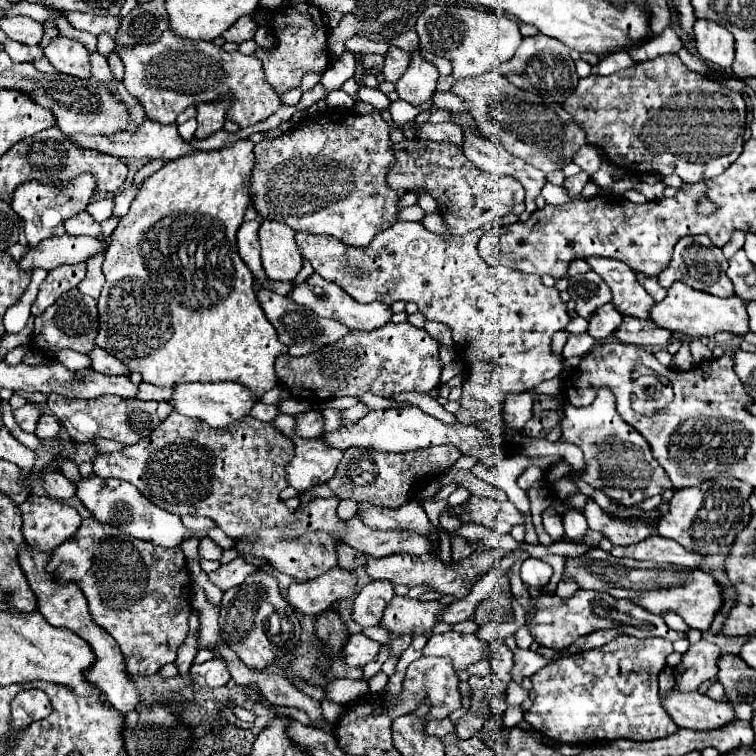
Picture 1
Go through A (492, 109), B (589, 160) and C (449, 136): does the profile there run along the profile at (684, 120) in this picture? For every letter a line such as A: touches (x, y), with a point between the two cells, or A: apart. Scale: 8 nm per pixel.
A: touches (575, 122)
B: touches (597, 148)
C: apart

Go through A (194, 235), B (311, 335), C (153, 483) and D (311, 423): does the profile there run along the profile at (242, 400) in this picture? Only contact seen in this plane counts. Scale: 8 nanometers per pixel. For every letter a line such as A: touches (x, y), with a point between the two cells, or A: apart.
A: touches (219, 379)
B: apart
C: touches (206, 422)
D: apart

